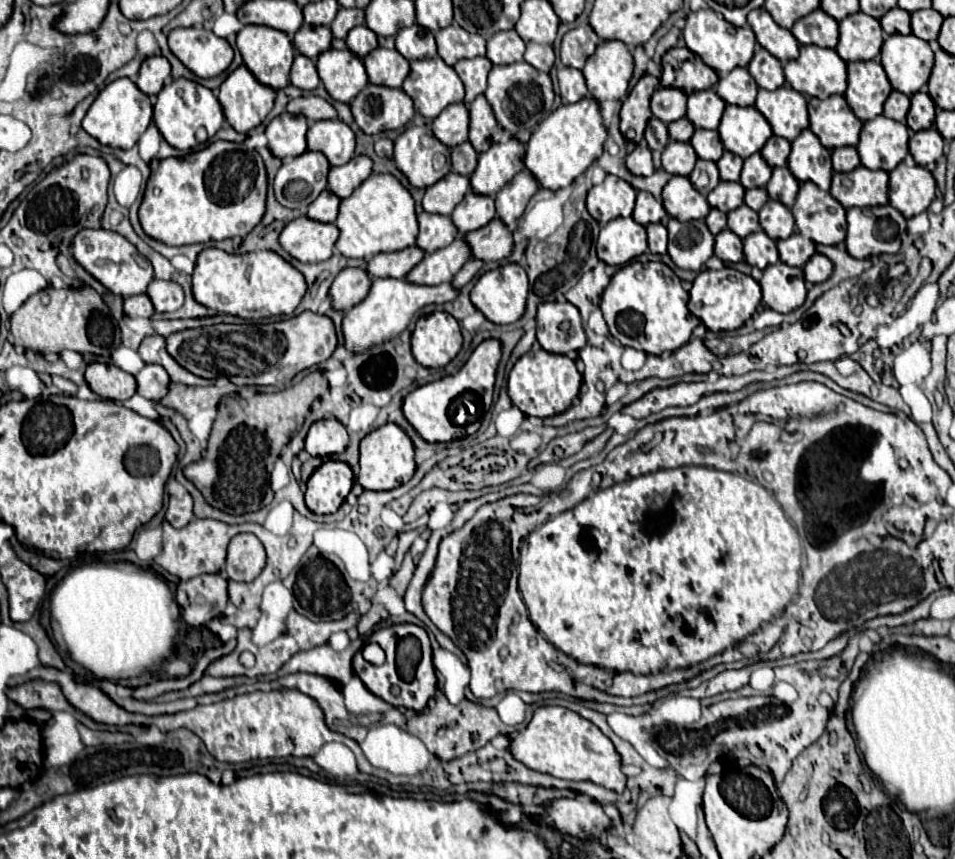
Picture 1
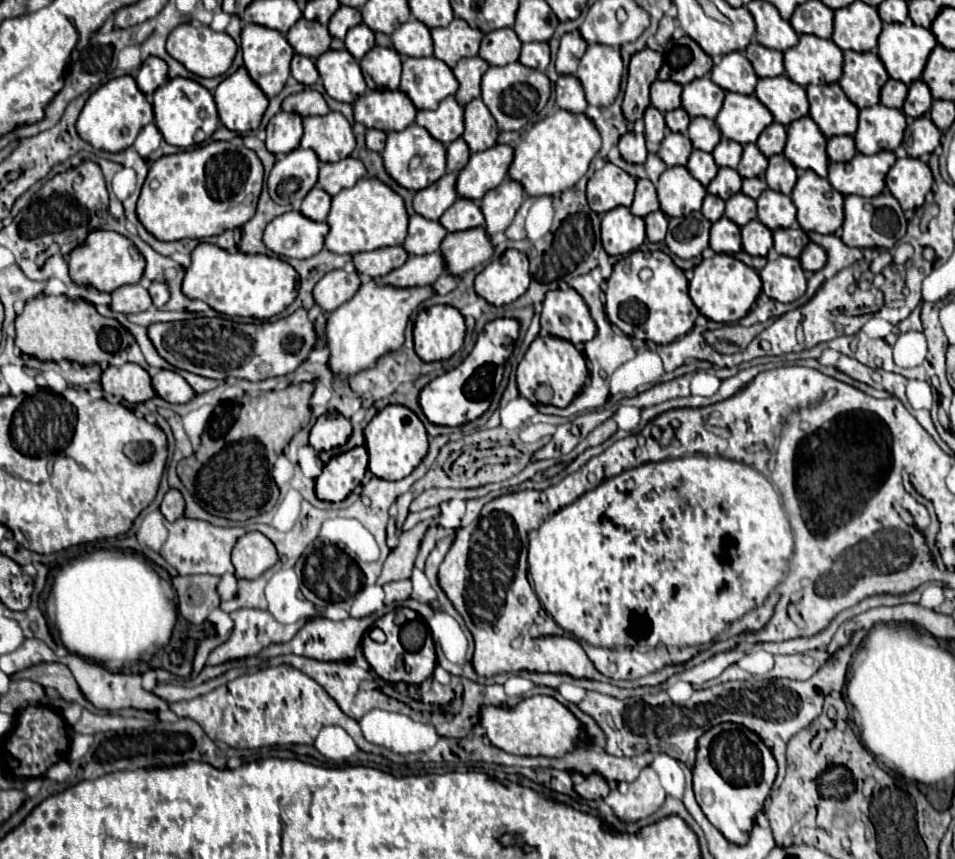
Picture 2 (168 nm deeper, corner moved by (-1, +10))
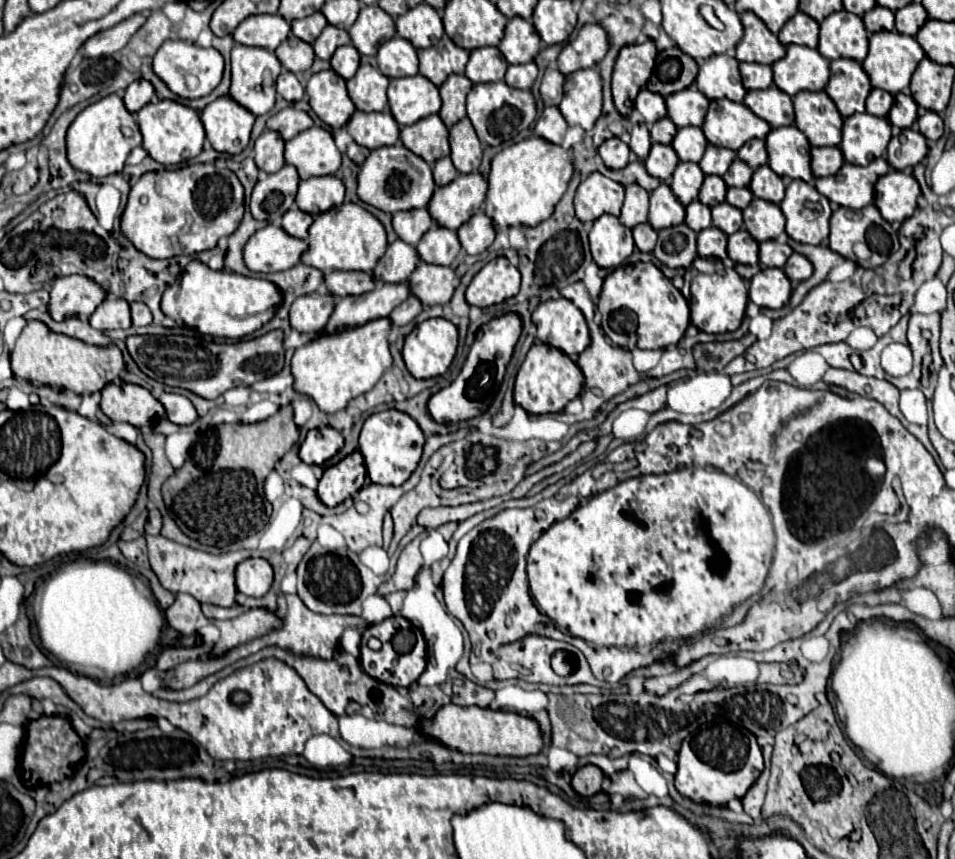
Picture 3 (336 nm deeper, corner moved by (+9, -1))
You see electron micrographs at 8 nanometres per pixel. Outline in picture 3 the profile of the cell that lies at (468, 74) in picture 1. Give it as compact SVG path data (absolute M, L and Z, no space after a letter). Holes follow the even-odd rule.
M451 74L447 78L447 82L439 88L441 100L443 100L443 106L439 110L439 116L443 118L443 122L447 126L453 126L455 122L459 122L461 118L467 116L465 98L467 98L471 86L473 86L473 82L467 76Z

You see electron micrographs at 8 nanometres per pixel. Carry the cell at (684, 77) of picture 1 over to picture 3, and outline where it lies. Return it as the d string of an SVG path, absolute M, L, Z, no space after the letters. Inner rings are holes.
M677 46L663 50L657 54L655 70L647 82L647 88L661 96L675 94L695 82L697 70L697 62L691 56L683 54Z

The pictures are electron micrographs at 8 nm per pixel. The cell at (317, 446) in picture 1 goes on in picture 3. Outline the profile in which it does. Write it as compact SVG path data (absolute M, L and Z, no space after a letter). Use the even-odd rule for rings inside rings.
M321 426L317 430L309 430L305 442L301 444L299 456L307 464L323 464L333 458L343 448L343 436L331 426Z

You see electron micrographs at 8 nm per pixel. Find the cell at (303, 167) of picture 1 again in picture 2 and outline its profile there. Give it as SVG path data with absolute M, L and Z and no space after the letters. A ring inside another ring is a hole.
M297 147L283 155L273 165L267 177L269 197L277 205L293 205L299 209L303 197L315 187L319 171L319 159L311 149Z

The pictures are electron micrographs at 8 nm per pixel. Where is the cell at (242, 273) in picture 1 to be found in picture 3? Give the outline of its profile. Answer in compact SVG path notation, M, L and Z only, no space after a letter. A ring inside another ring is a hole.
M191 260L179 278L179 286L165 290L161 310L177 324L195 328L201 334L217 338L243 338L267 324L275 316L279 304L281 294L273 282L227 270L211 270L207 264Z

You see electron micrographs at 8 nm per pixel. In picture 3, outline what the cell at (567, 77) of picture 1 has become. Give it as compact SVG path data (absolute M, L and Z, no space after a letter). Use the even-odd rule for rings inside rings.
M545 106L545 110L541 112L537 124L535 124L535 132L537 136L553 142L553 144L561 144L563 136L567 132L569 124L563 118L563 114L559 112L557 106Z

